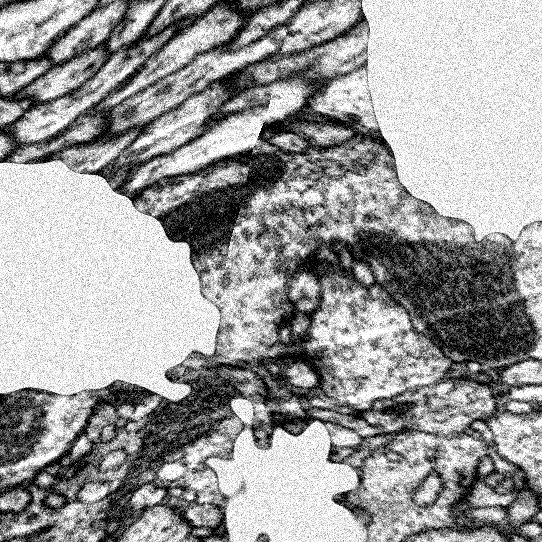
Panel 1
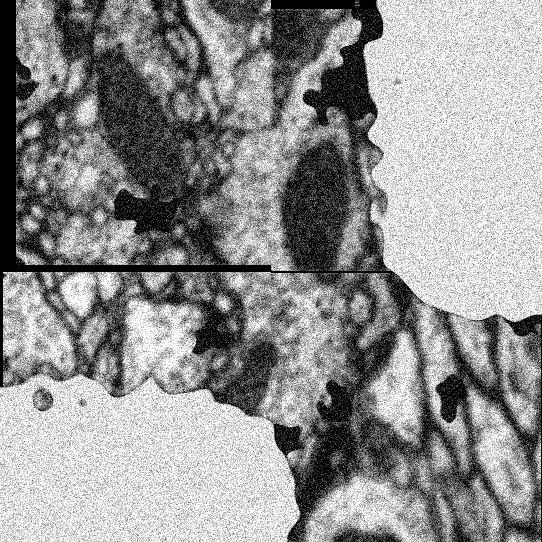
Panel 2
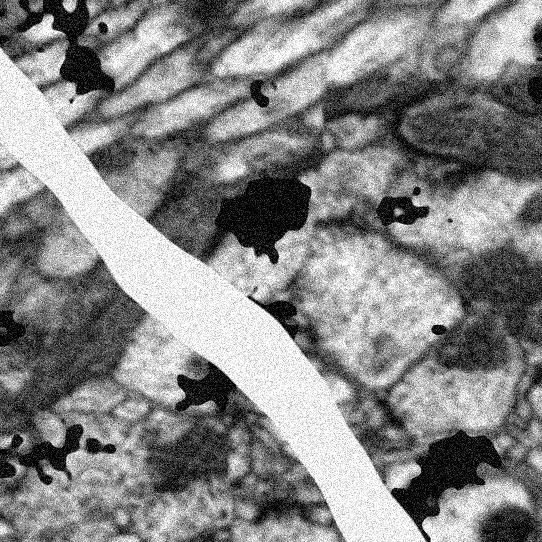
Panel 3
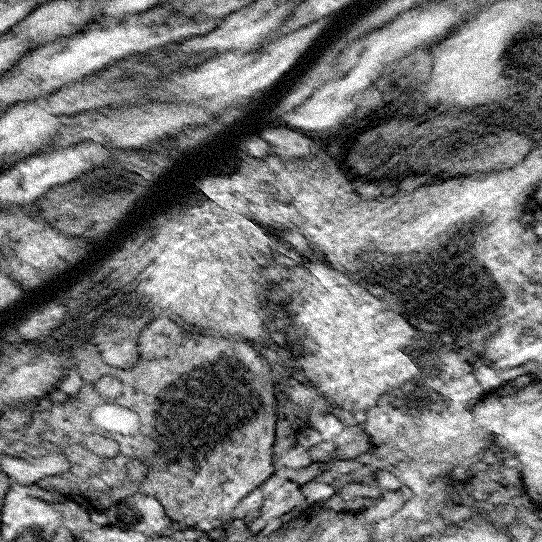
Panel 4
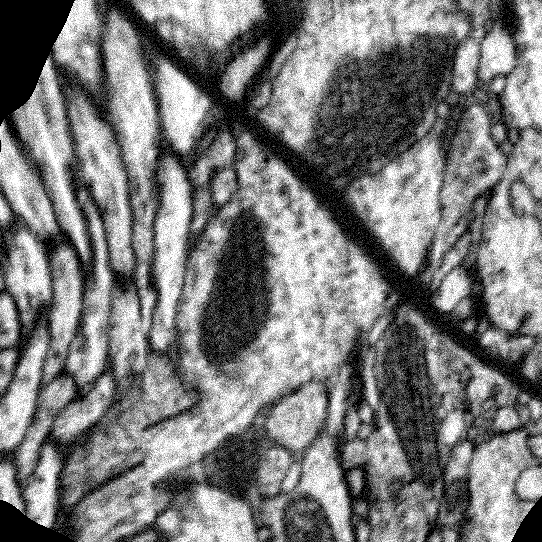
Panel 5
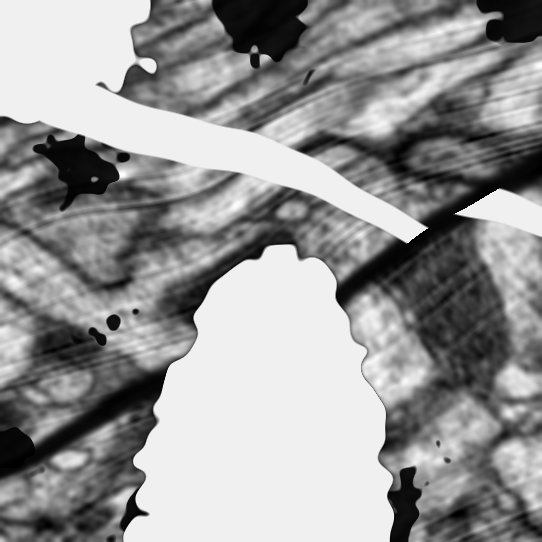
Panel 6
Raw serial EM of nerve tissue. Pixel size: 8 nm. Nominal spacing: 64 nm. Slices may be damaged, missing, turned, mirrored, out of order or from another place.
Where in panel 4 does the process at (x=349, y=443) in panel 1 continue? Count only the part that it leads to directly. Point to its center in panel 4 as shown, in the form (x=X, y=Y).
(x=331, y=427)

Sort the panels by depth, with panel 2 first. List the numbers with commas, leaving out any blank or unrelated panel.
2, 5, 1, 6, 4, 3

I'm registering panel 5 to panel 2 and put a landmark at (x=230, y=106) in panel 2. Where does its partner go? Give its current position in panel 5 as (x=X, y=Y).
(x=333, y=405)

